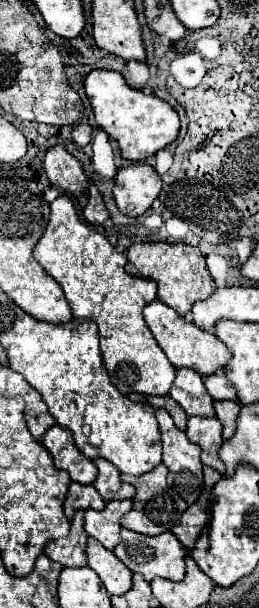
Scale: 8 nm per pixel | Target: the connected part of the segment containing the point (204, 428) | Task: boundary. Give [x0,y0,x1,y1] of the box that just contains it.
[187,416,225,472]

